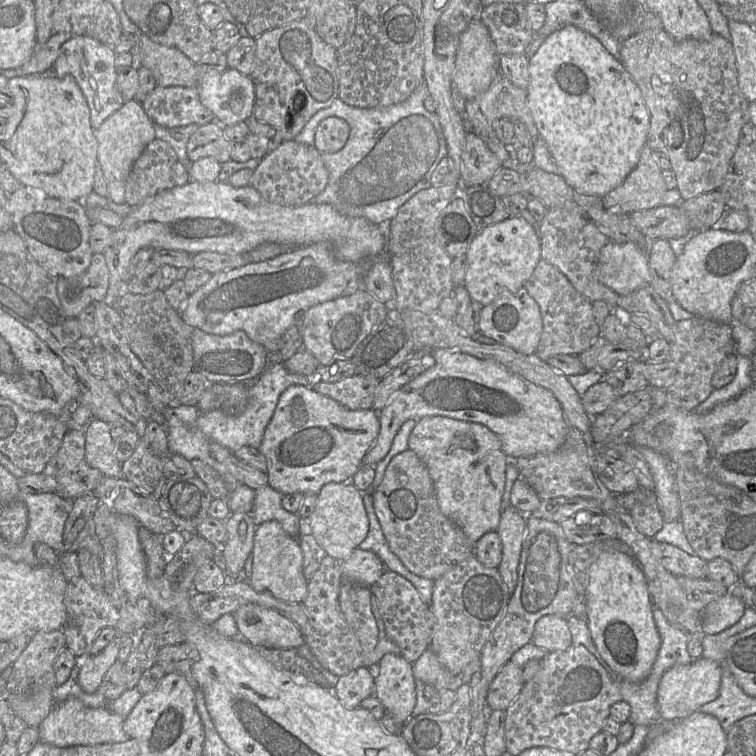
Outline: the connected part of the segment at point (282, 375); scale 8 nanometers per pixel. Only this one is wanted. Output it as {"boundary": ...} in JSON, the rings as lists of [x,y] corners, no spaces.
{"boundary":[[[270,361],[262,374],[249,384],[249,402],[239,415],[229,415],[221,410],[203,411],[196,405],[168,407],[164,415],[167,419],[168,446],[171,454],[179,454],[191,461],[198,458],[215,469],[227,483],[230,494],[227,504],[232,513],[249,513],[255,498],[255,489],[239,482],[210,452],[210,441],[215,441],[231,452],[248,445],[256,449],[261,445],[265,428],[270,422],[282,392],[290,385],[310,386],[312,377],[290,373],[283,362]]]}

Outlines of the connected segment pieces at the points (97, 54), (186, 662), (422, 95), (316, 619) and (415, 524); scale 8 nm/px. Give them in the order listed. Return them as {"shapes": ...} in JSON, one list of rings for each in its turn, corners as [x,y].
{"shapes":[[[[76,36],[62,44],[54,63],[56,77],[63,78],[71,74],[75,78],[89,106],[93,130],[124,104],[116,84],[118,69],[115,58],[116,53],[110,46],[88,36]]],[[[183,642],[159,649],[156,663],[163,668],[165,674],[180,673],[195,693],[198,683],[191,674],[194,661],[191,659],[191,648],[188,644]]],[[[422,81],[406,100],[396,104],[358,108],[349,106],[337,98],[331,106],[314,114],[293,140],[313,146],[317,126],[330,116],[344,119],[350,126],[350,135],[345,146],[338,152],[321,154],[328,171],[328,183],[311,202],[330,204],[341,214],[363,217],[374,224],[380,224],[389,222],[399,208],[417,192],[431,187],[433,171],[439,162],[447,157],[447,144],[437,114],[424,107],[424,100],[428,96],[430,94],[427,84]]],[[[328,554],[308,582],[308,593],[303,602],[307,616],[304,644],[318,661],[331,673],[340,677],[363,667],[363,651],[354,631],[345,620],[339,606],[339,591],[342,584],[340,562]]],[[[406,450],[392,458],[382,482],[371,492],[371,497],[390,550],[412,573],[435,581],[474,553],[475,544],[467,538],[458,525],[441,512],[428,468],[413,451]]]]}

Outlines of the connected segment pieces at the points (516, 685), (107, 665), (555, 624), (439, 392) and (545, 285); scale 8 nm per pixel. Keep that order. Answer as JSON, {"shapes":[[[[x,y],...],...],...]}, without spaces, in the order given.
{"shapes":[[[[512,662],[505,663],[491,682],[487,692],[488,713],[505,711],[519,695],[524,686],[523,670]]],[[[116,636],[100,653],[82,659],[79,667],[78,684],[87,694],[95,693],[105,674],[117,661],[121,637]]],[[[548,614],[539,618],[534,626],[531,642],[547,651],[563,651],[572,645],[567,618]]],[[[443,348],[432,349],[434,364],[396,391],[380,410],[380,431],[363,464],[375,466],[389,452],[404,422],[427,416],[445,416],[481,423],[501,441],[508,459],[556,451],[565,441],[568,426],[562,406],[548,389],[513,373],[503,364]]],[[[540,259],[523,286],[539,305],[543,329],[536,354],[543,361],[560,354],[579,355],[600,336],[601,327],[595,321],[592,302],[579,293],[558,268]]]]}

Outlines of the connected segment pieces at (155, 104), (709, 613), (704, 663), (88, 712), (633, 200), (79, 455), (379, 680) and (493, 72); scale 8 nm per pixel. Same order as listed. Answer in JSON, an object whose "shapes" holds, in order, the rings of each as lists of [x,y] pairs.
{"shapes":[[[[156,86],[141,105],[154,124],[167,128],[192,123],[201,126],[215,121],[214,115],[200,102],[197,86]]],[[[729,592],[710,602],[702,611],[704,634],[718,634],[731,627],[742,617],[745,608],[744,602]]],[[[699,657],[690,664],[676,665],[665,671],[657,691],[657,708],[664,720],[682,719],[700,709],[719,695],[721,665],[711,659]]],[[[77,698],[54,703],[48,716],[39,725],[39,741],[59,748],[96,746],[126,742],[129,737],[123,729],[124,720],[110,712],[108,706],[88,708]]],[[[646,143],[635,168],[603,200],[611,211],[630,214],[662,206],[662,198],[667,190],[662,170],[653,156],[652,148]]],[[[69,429],[57,453],[46,465],[43,473],[57,482],[56,494],[65,499],[93,493],[104,475],[90,467],[85,460],[86,435],[84,429]]],[[[385,654],[375,669],[374,696],[403,726],[416,704],[415,688],[412,664],[402,655]]],[[[473,19],[460,35],[452,83],[467,101],[485,92],[500,73],[499,54],[496,51],[488,28],[480,19]]]]}

